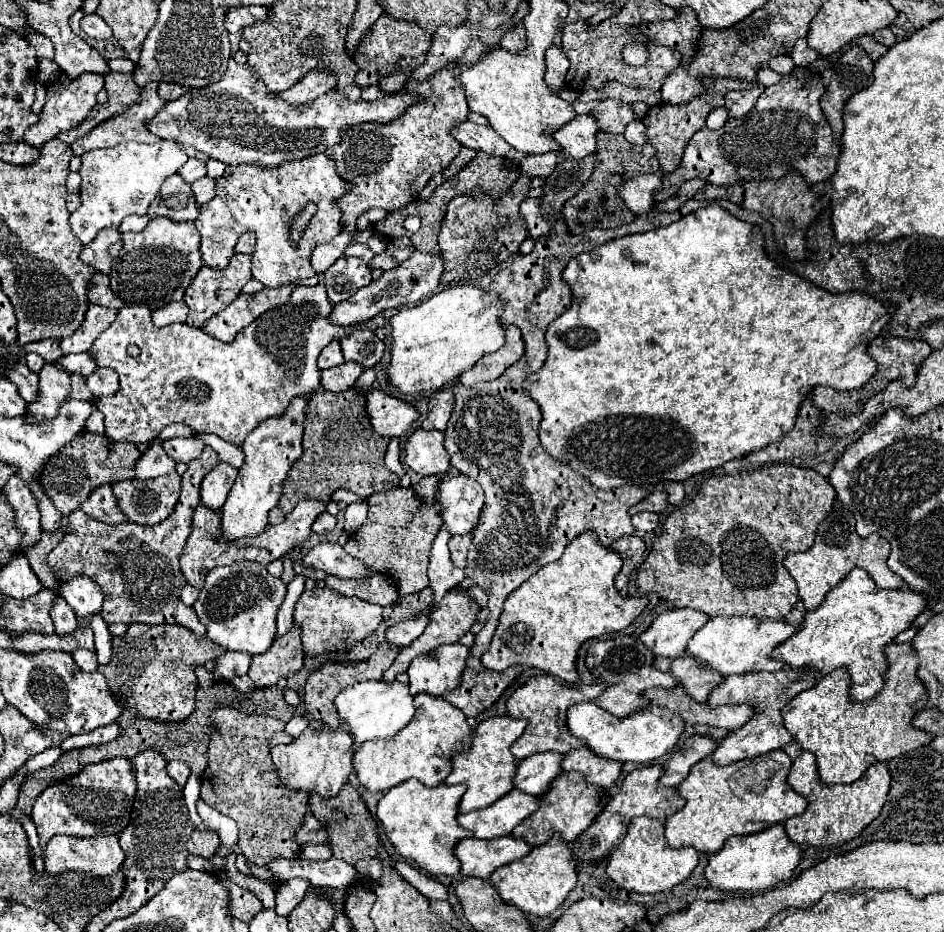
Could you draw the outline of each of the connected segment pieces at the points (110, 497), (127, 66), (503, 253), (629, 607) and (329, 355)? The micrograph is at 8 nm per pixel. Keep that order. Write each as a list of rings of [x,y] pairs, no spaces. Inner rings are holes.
[[[100,487],[96,489],[90,499],[86,499],[86,503],[82,503],[80,507],[86,515],[92,515],[96,521],[108,523],[108,525],[118,525],[118,523],[126,523],[126,515],[120,511],[118,501],[112,493],[110,487]]]
[[[126,57],[108,59],[108,67],[110,67],[110,71],[118,71],[118,73],[132,73],[136,69],[136,65],[130,63],[130,59],[126,59]]]
[[[522,175],[514,185],[512,191],[508,191],[502,199],[498,199],[498,203],[492,203],[492,199],[488,195],[482,197],[472,197],[472,195],[460,195],[456,199],[450,201],[448,213],[442,221],[442,229],[440,229],[440,253],[446,259],[446,269],[442,273],[440,283],[442,285],[468,285],[474,283],[476,279],[480,279],[482,275],[486,275],[492,267],[496,267],[498,263],[502,263],[504,259],[508,259],[510,255],[518,253],[520,243],[528,237],[526,231],[526,223],[520,219],[518,215],[518,205],[526,199],[526,191],[530,189],[530,177]]]
[[[586,531],[578,535],[562,553],[562,557],[550,565],[544,565],[536,575],[524,581],[514,593],[508,595],[504,603],[504,611],[500,615],[500,623],[496,627],[490,649],[484,653],[482,663],[488,669],[504,671],[510,665],[524,665],[542,669],[566,683],[578,681],[576,657],[578,649],[584,641],[596,639],[604,633],[626,629],[648,605],[646,597],[622,597],[614,587],[614,577],[622,567],[622,557],[618,551],[604,547],[598,541],[594,531]]]
[[[334,341],[330,343],[328,347],[322,349],[320,357],[318,357],[318,367],[320,369],[328,369],[328,367],[334,367],[334,365],[340,365],[344,359],[342,359],[342,351],[340,351],[340,343]]]

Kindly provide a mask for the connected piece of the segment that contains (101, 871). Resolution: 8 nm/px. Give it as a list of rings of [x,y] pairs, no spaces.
[[[56,835],[52,837],[46,847],[44,847],[44,867],[50,873],[62,873],[62,871],[94,871],[94,875],[108,875],[118,871],[124,863],[124,851],[118,843],[118,835],[98,835],[98,837],[88,837],[88,839],[78,839],[78,837],[66,837],[66,835]]]

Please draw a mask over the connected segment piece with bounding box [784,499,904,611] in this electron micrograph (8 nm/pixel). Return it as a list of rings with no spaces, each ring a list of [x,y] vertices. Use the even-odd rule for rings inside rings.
[[[836,499],[834,509],[828,513],[828,517],[820,523],[818,533],[816,533],[816,541],[808,551],[800,551],[800,553],[788,553],[784,559],[784,565],[788,567],[790,575],[796,579],[798,585],[798,593],[806,605],[806,611],[816,609],[826,593],[836,587],[854,567],[864,567],[868,569],[870,577],[876,581],[878,587],[882,589],[902,589],[904,581],[888,567],[888,555],[890,555],[890,543],[874,533],[870,537],[860,537],[854,529],[856,519],[850,511],[842,509],[842,503]]]

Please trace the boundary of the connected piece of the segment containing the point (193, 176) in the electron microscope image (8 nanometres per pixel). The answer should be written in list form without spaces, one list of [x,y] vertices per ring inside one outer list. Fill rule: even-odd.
[[[190,157],[190,159],[182,165],[182,169],[180,169],[178,173],[182,175],[182,179],[186,179],[188,183],[192,183],[192,181],[196,181],[196,179],[200,179],[200,177],[206,175],[206,163],[202,163],[202,161],[196,159],[196,157]]]

